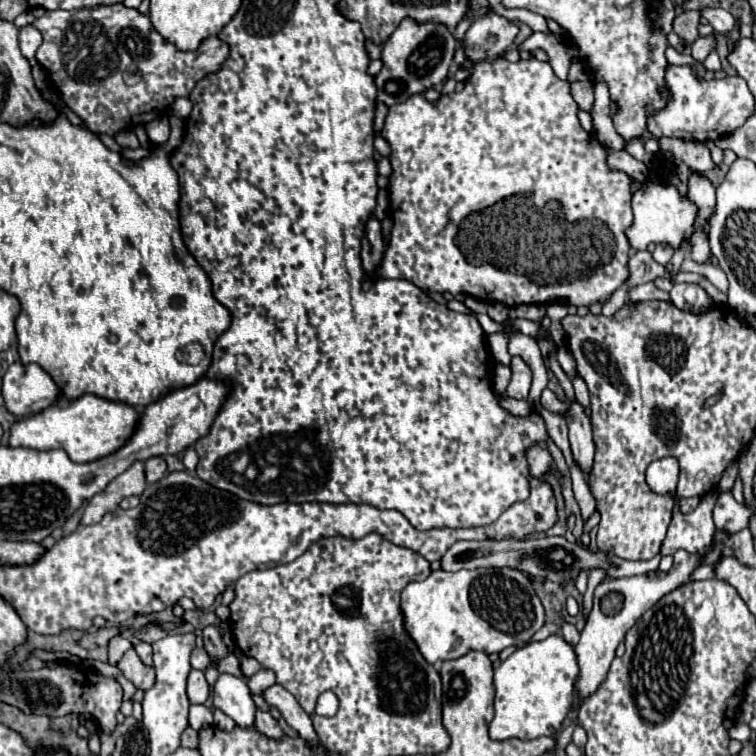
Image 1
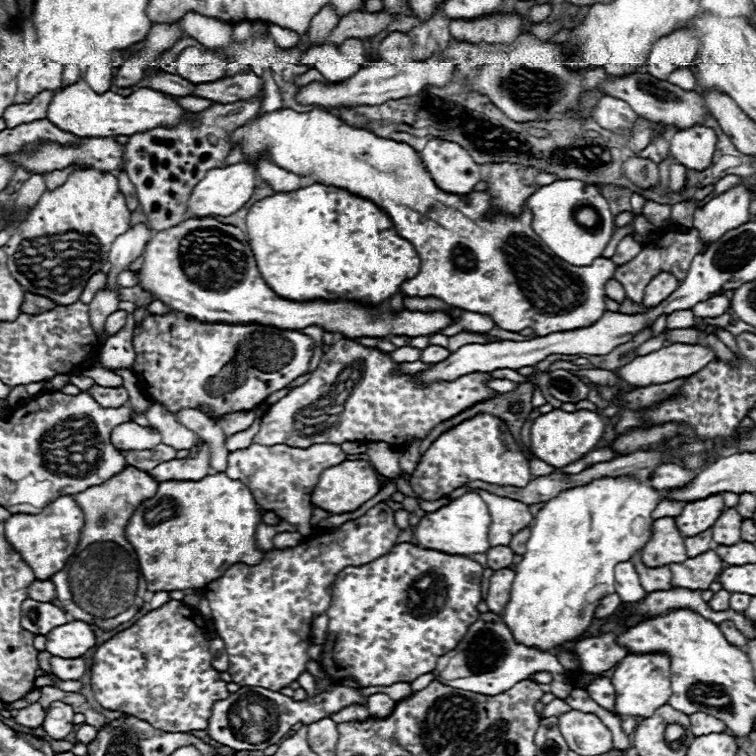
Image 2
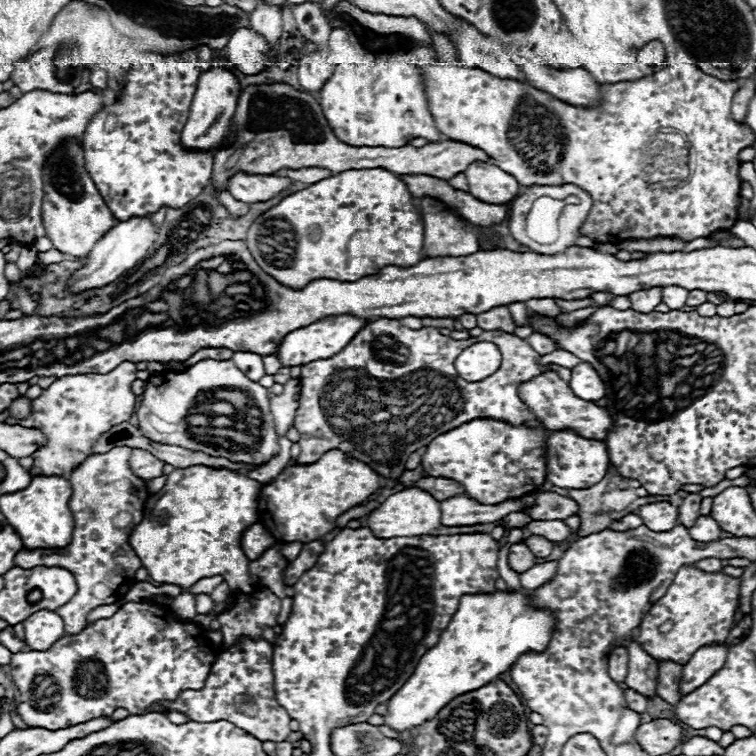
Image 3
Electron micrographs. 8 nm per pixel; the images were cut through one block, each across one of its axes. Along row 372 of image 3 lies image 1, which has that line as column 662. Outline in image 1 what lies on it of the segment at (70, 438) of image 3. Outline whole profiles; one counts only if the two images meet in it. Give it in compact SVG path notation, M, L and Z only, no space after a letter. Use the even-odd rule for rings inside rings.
M668 66L664 74L666 84L666 104L662 110L652 112L648 116L648 130L660 138L682 138L694 142L708 142L718 140L730 130L736 130L754 114L754 96L746 86L746 80L740 76L726 76L726 78L712 78L704 80L696 76L690 66Z

